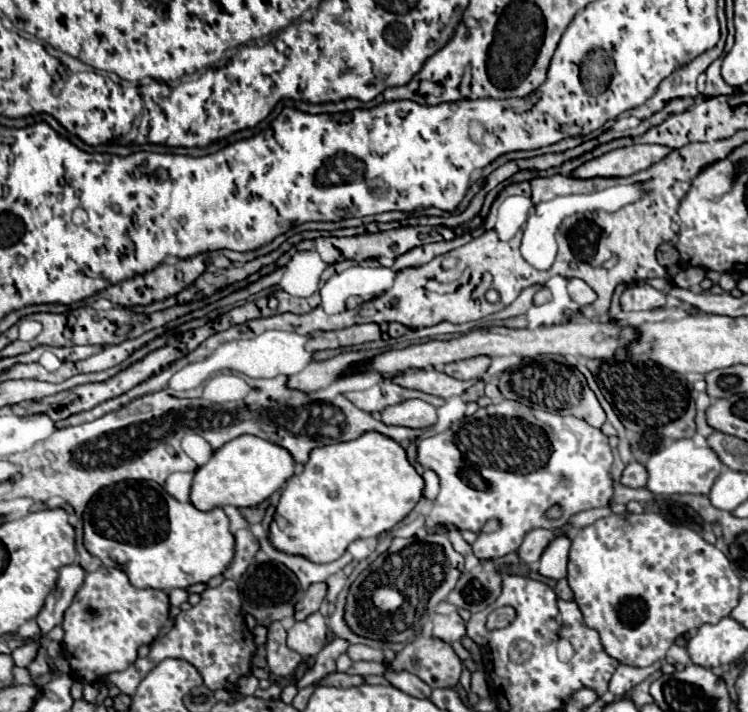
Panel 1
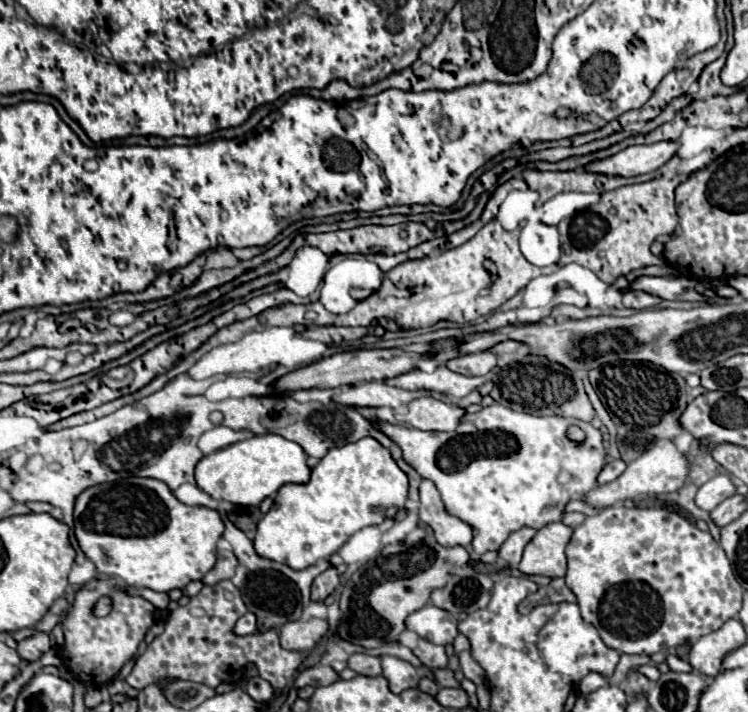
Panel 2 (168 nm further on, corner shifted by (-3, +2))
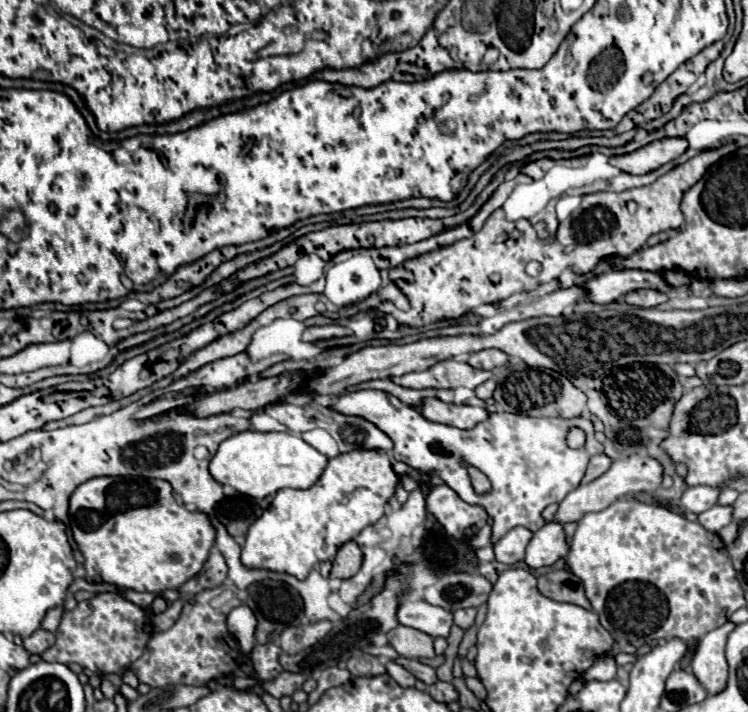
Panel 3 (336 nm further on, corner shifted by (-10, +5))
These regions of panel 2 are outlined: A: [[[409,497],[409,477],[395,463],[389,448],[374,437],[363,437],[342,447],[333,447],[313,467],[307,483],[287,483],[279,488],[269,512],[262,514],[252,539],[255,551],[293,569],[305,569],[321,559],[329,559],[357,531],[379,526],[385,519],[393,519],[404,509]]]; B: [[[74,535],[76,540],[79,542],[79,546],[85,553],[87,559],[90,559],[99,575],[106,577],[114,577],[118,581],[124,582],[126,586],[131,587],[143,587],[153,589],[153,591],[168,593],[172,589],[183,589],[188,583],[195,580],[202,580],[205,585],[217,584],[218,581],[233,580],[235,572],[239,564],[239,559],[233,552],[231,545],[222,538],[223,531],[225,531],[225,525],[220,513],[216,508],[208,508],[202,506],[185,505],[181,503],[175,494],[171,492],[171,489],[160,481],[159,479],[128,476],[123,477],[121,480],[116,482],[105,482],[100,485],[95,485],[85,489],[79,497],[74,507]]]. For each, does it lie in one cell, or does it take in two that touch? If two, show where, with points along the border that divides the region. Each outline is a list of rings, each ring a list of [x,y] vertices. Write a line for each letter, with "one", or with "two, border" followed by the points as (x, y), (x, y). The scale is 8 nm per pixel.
A: one
B: two, border (222, 539), (216, 545), (216, 561), (202, 579)

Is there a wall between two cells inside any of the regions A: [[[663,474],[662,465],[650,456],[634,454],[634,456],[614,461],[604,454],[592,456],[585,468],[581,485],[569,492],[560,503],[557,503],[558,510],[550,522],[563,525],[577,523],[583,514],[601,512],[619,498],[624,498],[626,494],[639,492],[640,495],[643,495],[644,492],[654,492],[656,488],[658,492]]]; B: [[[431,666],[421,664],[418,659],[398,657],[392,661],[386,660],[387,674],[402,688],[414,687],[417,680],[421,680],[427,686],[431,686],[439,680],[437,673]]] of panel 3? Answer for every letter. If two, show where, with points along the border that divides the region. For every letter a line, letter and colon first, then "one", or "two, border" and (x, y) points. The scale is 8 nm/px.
A: two, border (612, 460), (609, 467), (599, 476), (581, 484)
B: two, border (392, 661), (402, 665), (417, 679)

